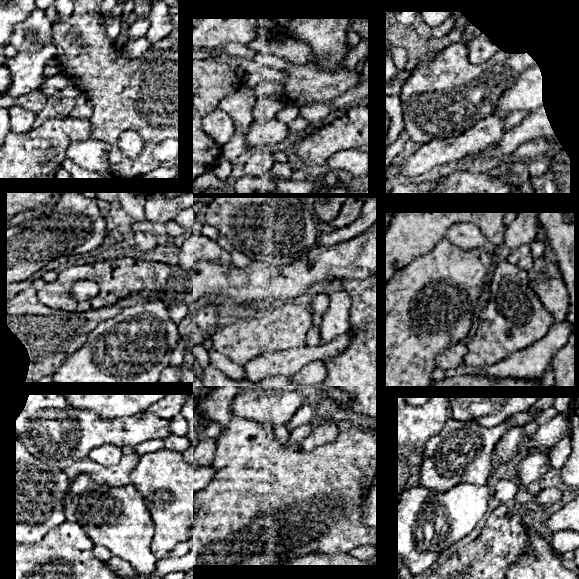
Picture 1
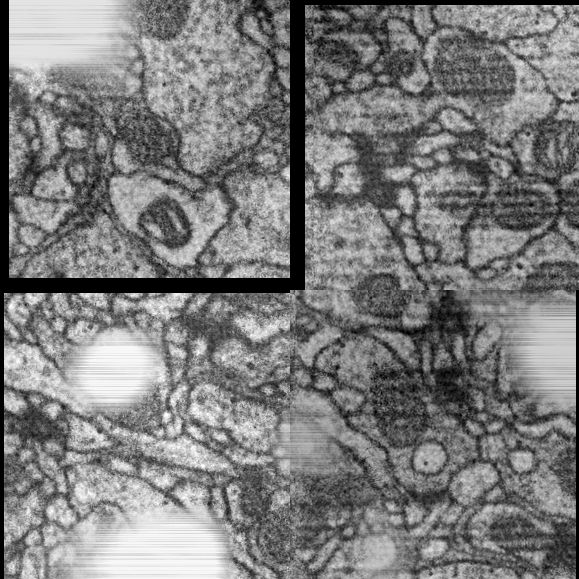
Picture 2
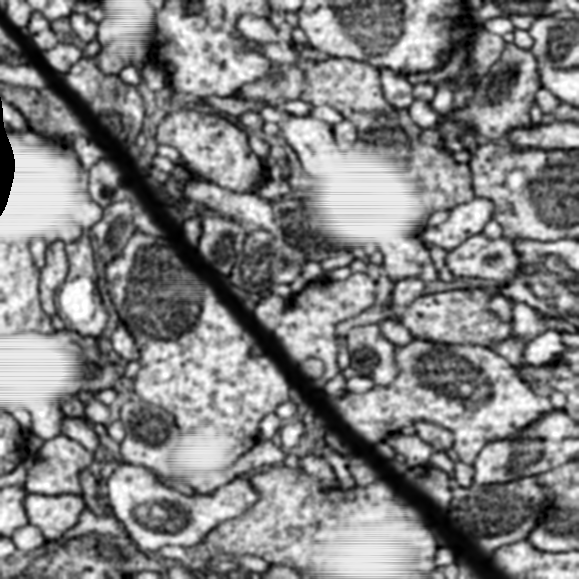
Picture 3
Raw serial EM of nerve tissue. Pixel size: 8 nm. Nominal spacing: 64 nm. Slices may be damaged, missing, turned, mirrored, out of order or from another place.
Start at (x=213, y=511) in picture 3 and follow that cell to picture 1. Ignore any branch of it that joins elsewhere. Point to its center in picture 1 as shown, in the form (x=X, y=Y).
(x=425, y=522)

